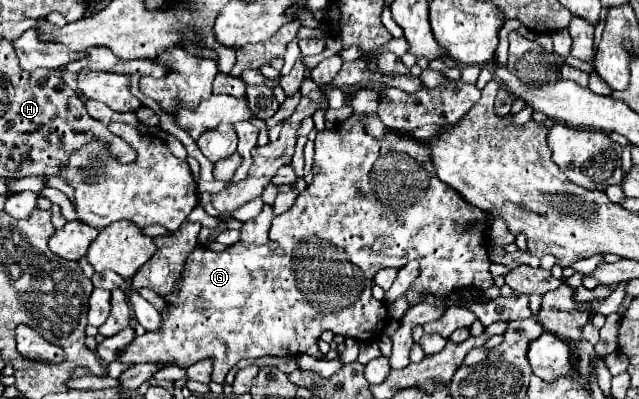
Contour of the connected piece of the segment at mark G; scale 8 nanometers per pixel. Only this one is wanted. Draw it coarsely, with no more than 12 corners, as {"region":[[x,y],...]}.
{"region":[[316,135],[266,245],[196,247],[124,365],[188,369],[376,341],[406,292],[490,287],[490,213],[428,143]]}

